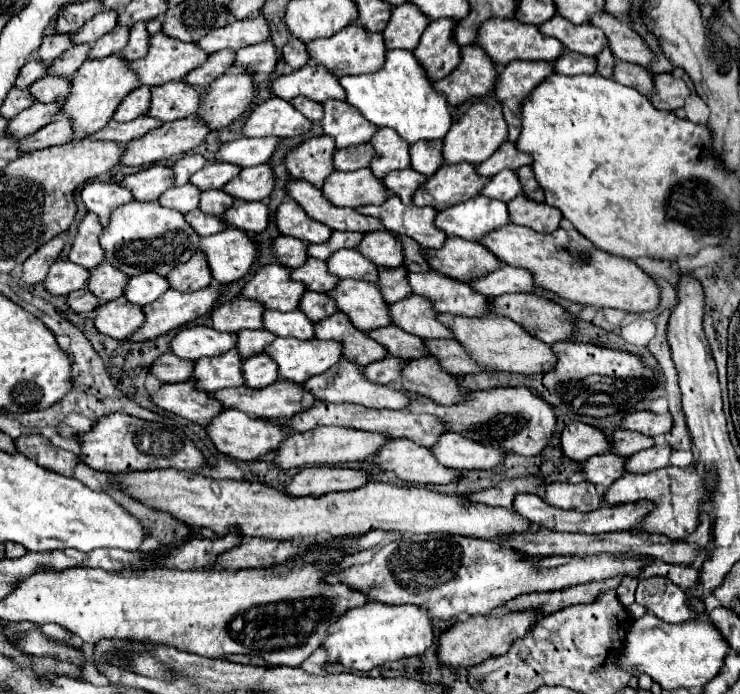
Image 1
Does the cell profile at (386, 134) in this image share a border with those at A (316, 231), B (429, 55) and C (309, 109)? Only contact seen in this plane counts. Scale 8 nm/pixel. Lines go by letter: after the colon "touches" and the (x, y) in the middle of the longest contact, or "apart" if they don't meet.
A: apart
B: apart
C: apart

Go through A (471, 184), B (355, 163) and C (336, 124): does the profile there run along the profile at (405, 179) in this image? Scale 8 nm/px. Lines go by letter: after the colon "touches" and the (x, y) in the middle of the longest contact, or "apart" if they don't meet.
A: touches (417, 190)
B: apart
C: apart

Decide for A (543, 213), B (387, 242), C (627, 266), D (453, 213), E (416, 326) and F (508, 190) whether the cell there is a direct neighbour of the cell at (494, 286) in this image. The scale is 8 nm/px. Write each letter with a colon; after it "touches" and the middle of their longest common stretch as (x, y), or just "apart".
A: apart
B: apart
C: touches (524, 270)
D: apart
E: apart
F: apart

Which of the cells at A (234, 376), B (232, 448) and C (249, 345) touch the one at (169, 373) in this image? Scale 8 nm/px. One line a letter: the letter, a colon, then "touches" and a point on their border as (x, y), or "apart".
A: touches (193, 368)
B: apart
C: apart

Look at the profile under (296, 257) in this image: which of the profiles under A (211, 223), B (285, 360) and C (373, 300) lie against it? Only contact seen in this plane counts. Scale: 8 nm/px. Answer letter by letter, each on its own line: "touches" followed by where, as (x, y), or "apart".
A: apart
B: apart
C: apart

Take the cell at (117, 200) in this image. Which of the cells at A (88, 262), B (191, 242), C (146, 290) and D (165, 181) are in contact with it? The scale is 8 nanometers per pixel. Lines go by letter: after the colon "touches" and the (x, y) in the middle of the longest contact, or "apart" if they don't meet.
A: touches (97, 217)
B: touches (115, 209)
C: apart
D: touches (126, 187)

